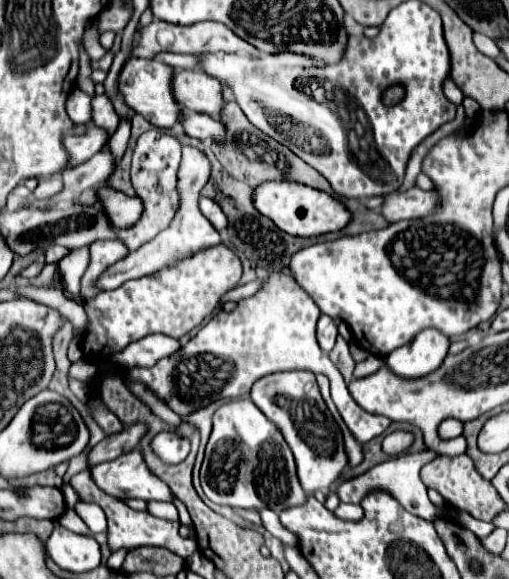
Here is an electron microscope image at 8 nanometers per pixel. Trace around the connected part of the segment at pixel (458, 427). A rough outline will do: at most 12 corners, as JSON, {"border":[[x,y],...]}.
{"border":[[457,419],[443,421],[443,439],[463,433],[463,423]]}

